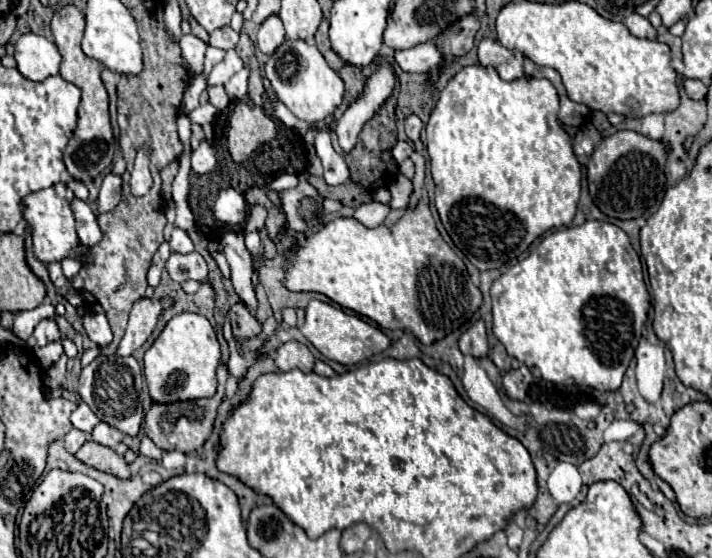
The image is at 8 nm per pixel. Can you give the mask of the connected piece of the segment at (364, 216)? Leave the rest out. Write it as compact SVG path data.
M369 201L369 203L363 203L359 209L355 209L353 219L357 219L359 223L363 223L365 227L373 229L373 227L383 225L383 221L385 221L387 213L389 213L389 205Z

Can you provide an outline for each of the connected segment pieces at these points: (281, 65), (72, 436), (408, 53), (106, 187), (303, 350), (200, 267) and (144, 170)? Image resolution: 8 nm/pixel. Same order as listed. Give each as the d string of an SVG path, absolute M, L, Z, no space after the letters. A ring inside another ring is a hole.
M283 41L281 47L277 47L277 51L269 57L265 65L265 77L271 81L279 101L293 115L309 123L323 123L343 101L343 79L327 65L315 45L301 41Z
M71 429L71 431L65 435L65 449L67 449L71 455L75 455L75 453L83 447L85 441L87 441L87 435L85 435L83 431Z
M429 41L411 49L395 51L395 63L407 73L429 73L437 67L437 63L441 63L441 53Z
M109 173L103 179L99 197L97 197L97 209L99 213L107 213L115 209L121 203L121 177L115 173Z
M289 341L289 343L283 343L275 355L275 365L279 367L279 371L291 371L291 369L301 369L305 373L311 373L313 371L313 363L315 363L315 357L313 353L299 341Z
M171 251L171 257L167 259L167 271L171 279L177 283L183 283L187 279L195 279L203 283L207 279L207 263L197 251L187 255Z
M139 151L137 159L135 159L135 169L131 175L131 191L133 195L145 195L145 191L149 191L151 187L151 177L149 177L149 157L145 155L145 151Z

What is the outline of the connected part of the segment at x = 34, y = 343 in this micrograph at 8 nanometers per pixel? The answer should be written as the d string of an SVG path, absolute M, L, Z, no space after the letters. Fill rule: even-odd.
M43 319L37 327L35 327L35 333L31 335L29 339L29 347L31 349L37 349L37 347L43 347L51 341L59 341L59 329L57 329L57 323L51 321L51 319Z

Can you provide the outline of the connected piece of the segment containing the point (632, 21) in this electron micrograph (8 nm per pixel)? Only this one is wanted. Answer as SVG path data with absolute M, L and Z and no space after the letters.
M633 13L629 17L625 17L625 27L635 35L635 37L643 37L643 39L655 39L655 29L651 27L649 19Z

